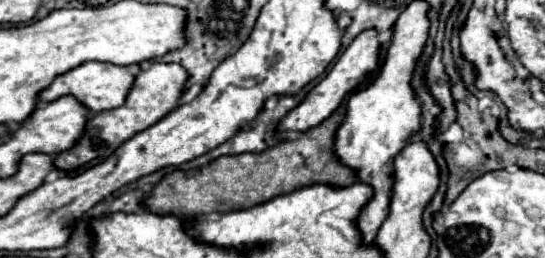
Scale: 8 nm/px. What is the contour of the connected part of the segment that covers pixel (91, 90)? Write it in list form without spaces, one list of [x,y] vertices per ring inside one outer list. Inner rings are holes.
[[[84,63],[60,77],[54,79],[54,83],[40,93],[40,101],[56,101],[58,97],[64,95],[74,95],[78,101],[82,101],[92,113],[100,113],[100,111],[108,111],[108,109],[116,109],[126,101],[126,95],[130,93],[132,85],[134,85],[136,77],[128,71],[128,67],[124,65],[110,65],[110,63]]]

